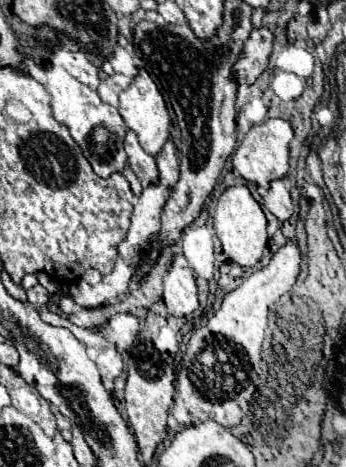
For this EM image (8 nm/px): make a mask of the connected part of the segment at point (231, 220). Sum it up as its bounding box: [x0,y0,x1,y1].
[213,186,267,268]

